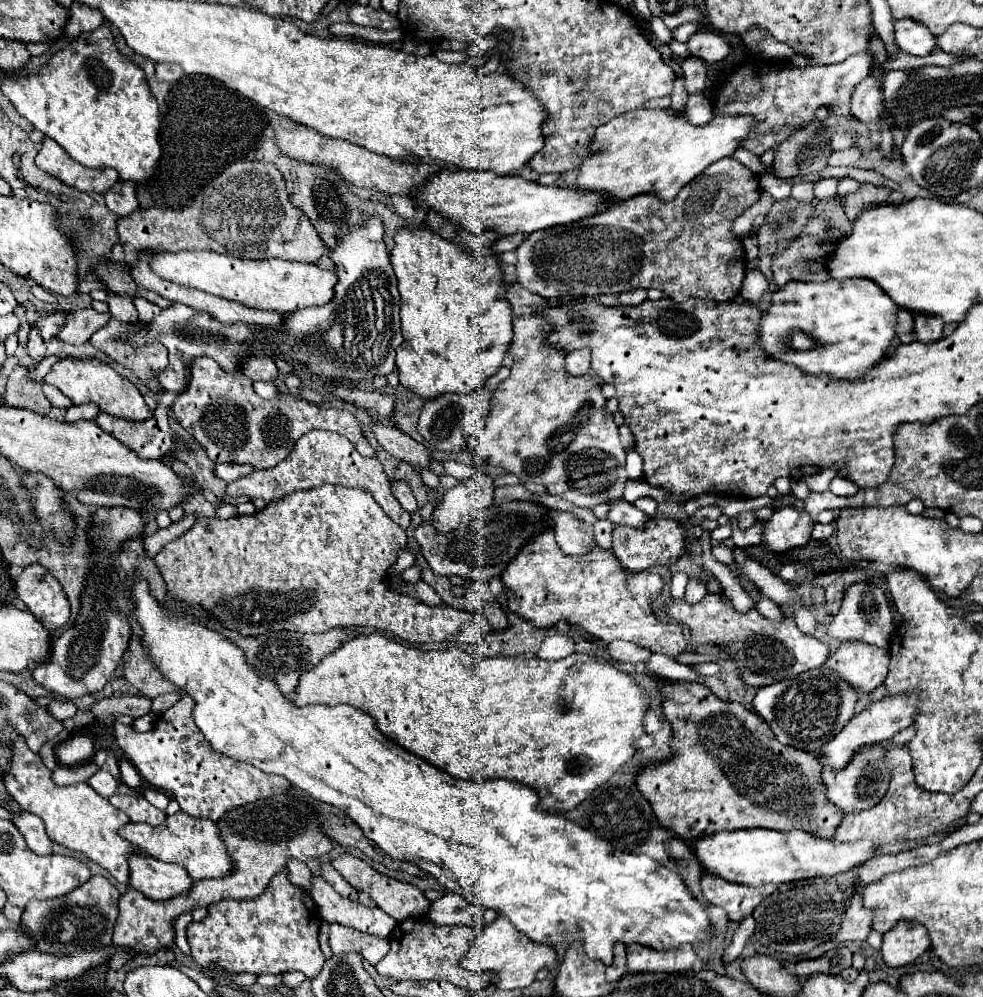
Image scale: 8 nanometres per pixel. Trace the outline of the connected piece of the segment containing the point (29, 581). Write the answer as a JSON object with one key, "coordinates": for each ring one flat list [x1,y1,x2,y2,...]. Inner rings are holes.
{"coordinates":[[31,564,19,574,17,596,43,626,57,630,69,622,71,606,65,590,41,564]]}

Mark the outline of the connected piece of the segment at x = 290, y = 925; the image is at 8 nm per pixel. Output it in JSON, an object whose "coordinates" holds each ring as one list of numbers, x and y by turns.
{"coordinates":[[281,870,273,876,263,894,251,900,221,900,219,904,211,904,207,908,207,916,201,922,191,922,187,928,187,938,191,944,193,960,207,968,211,964,219,964,229,972,251,972,251,974,285,974,285,972,303,972,309,980,313,980,325,962,319,950,319,928,321,916,313,898,299,886,289,880,289,872]]}

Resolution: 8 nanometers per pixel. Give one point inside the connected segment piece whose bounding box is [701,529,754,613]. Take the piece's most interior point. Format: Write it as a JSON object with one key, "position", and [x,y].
{"position":[730,586]}

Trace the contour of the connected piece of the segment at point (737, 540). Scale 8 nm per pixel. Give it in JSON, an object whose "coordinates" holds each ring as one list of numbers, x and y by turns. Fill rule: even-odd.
{"coordinates":[[731,518,730,521,732,526,731,539,736,547,746,548,757,546,757,544,763,542,763,526,765,526,763,520,759,520,759,522,757,522,755,526,751,526,749,530,741,530,735,518]]}

